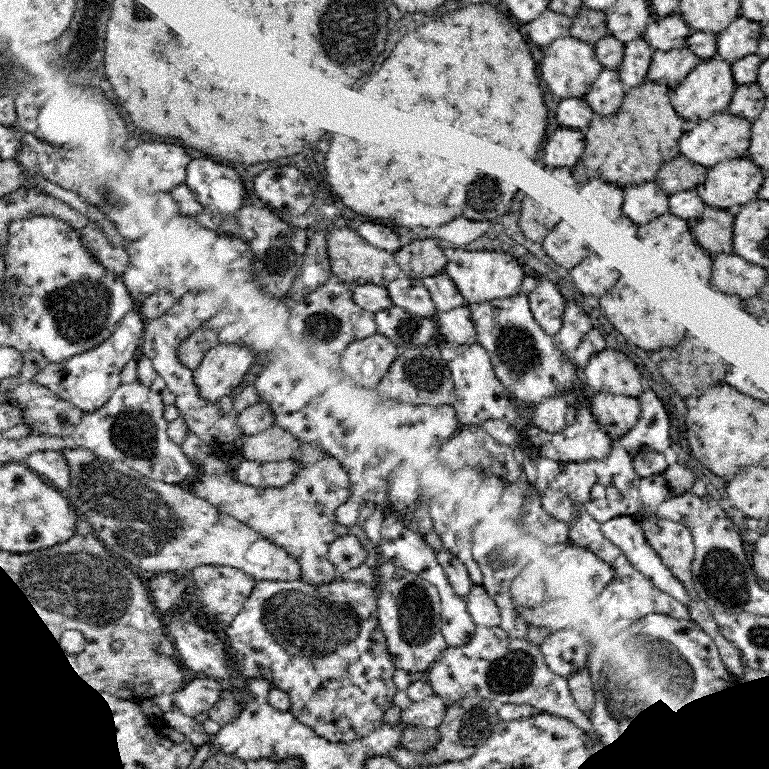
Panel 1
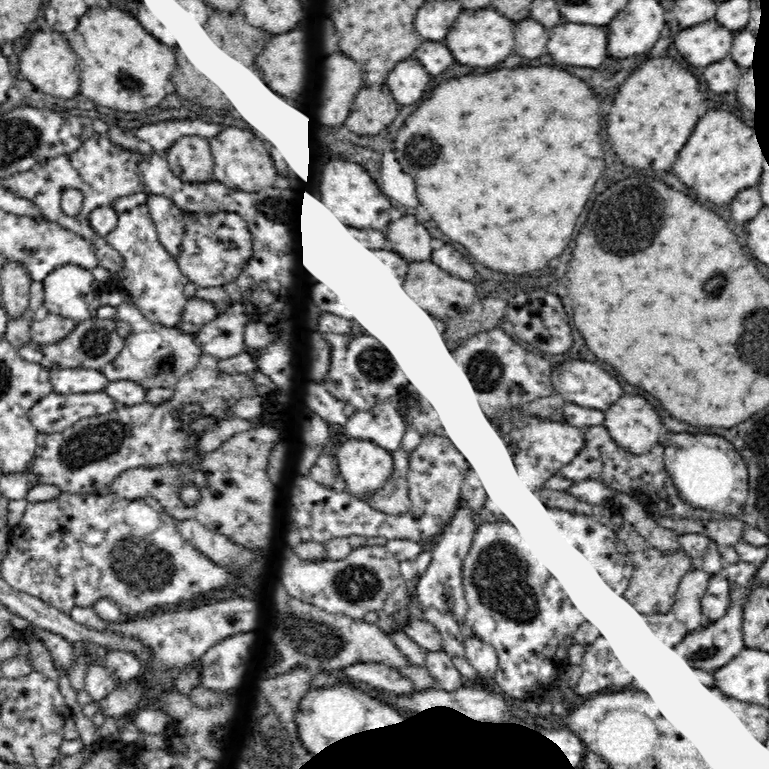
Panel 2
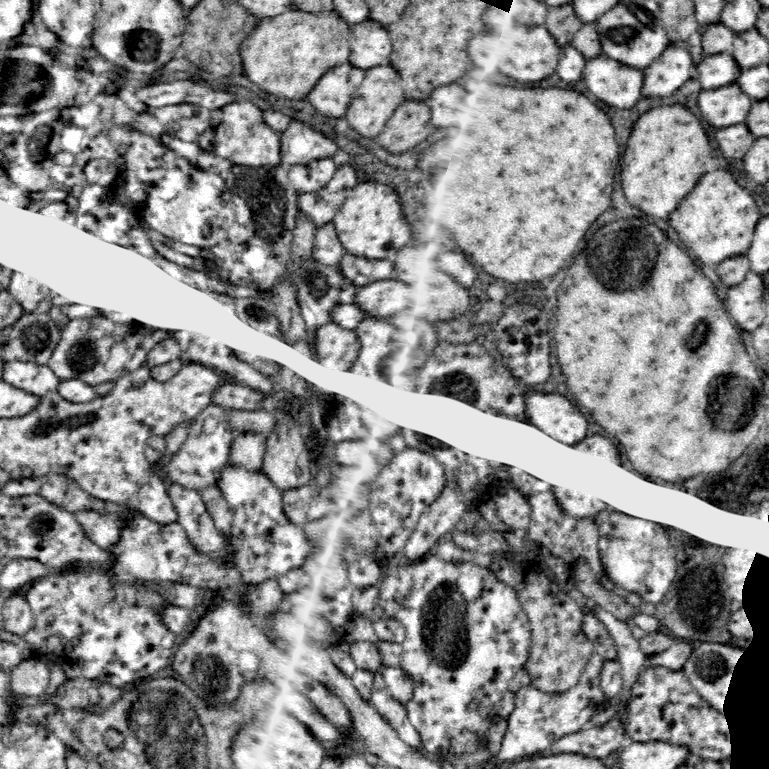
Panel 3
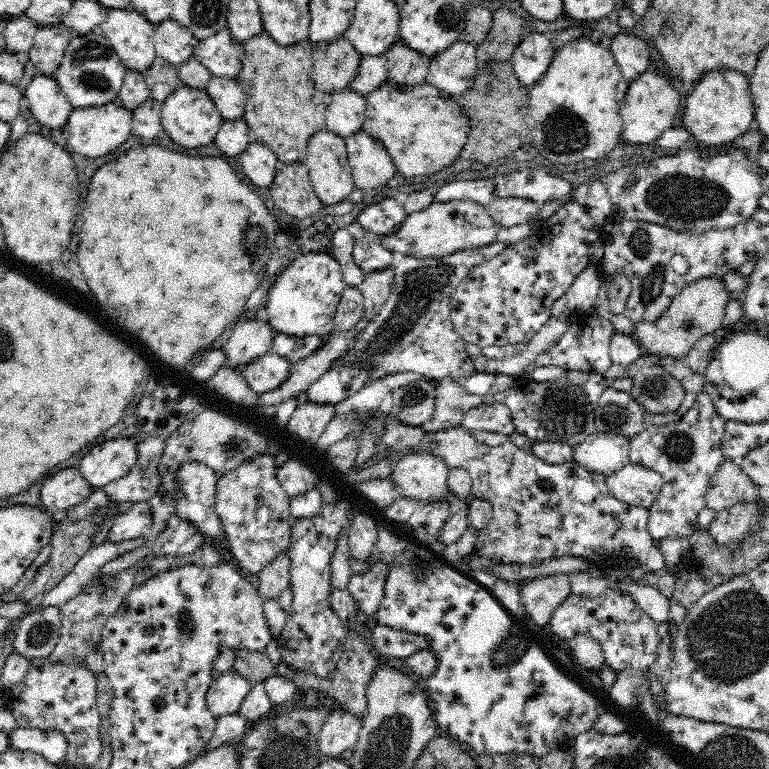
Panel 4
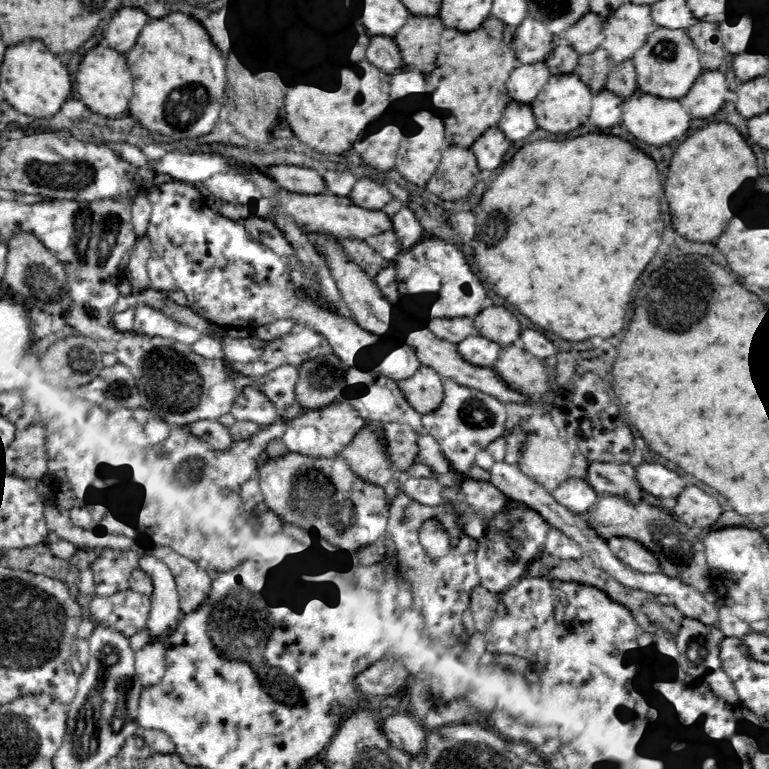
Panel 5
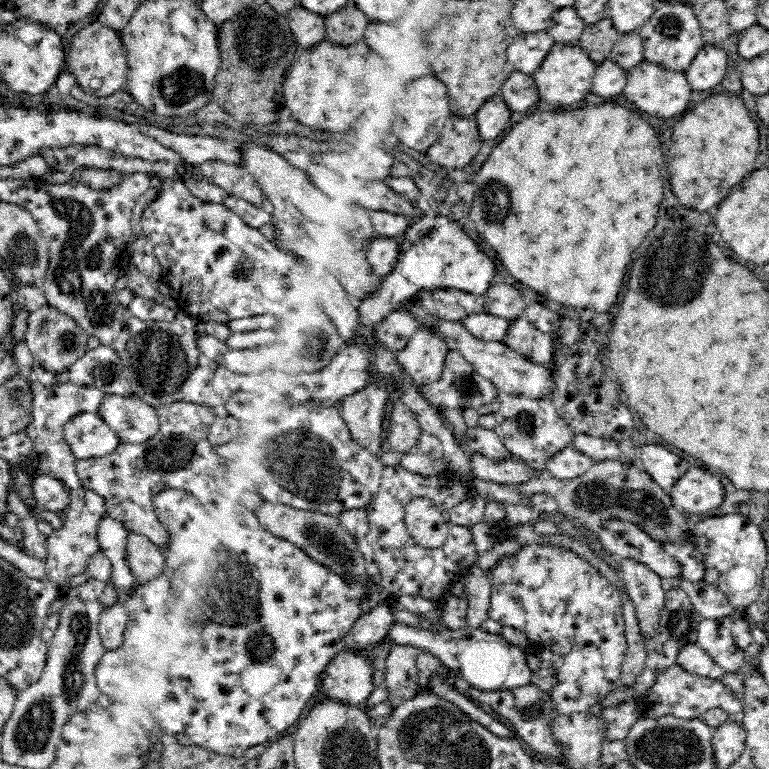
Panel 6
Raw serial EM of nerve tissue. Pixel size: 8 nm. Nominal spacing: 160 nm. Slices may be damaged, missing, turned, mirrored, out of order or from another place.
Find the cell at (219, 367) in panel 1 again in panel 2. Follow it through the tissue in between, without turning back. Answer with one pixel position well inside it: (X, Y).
(365, 464)

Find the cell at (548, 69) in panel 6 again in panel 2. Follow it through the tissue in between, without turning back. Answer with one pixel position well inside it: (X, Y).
(483, 38)

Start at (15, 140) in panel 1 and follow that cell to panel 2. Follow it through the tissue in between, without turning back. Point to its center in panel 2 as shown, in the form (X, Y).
(705, 554)

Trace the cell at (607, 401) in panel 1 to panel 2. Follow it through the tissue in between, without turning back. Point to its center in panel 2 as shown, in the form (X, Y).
(191, 159)

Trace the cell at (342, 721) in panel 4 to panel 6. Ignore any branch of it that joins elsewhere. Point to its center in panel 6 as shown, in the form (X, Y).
(349, 679)

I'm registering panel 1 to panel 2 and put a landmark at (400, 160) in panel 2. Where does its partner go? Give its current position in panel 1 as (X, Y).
(492, 214)

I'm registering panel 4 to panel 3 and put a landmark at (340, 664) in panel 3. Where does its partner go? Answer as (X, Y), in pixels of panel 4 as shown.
(279, 697)

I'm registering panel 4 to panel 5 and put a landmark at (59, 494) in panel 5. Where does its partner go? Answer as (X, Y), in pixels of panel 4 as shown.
(692, 517)

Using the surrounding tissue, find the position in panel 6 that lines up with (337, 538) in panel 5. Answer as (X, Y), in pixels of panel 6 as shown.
(331, 510)

